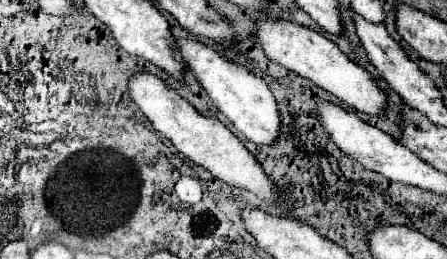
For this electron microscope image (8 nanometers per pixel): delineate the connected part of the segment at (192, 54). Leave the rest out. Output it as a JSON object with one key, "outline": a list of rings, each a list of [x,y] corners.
{"outline":[[[175,38],[175,44],[183,56],[185,68],[195,76],[195,80],[201,84],[201,88],[213,100],[215,108],[221,110],[233,122],[233,126],[241,134],[245,134],[247,140],[251,140],[255,144],[271,144],[277,138],[279,110],[277,110],[275,98],[263,78],[251,74],[249,68],[245,68],[243,64],[231,62],[229,58],[221,56],[211,46],[201,44],[197,40]]]}

